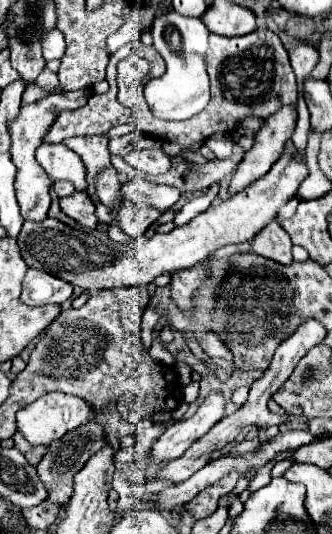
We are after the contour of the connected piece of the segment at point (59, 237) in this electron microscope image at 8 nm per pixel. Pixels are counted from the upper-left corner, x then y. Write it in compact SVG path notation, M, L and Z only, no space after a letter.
M284 152L270 172L244 188L244 192L238 192L218 206L210 206L188 224L174 228L170 234L154 234L152 238L142 240L136 250L112 250L94 234L74 230L54 218L46 218L42 222L24 222L18 236L20 254L30 268L48 270L56 278L62 278L64 282L82 290L148 286L160 274L190 268L226 244L250 242L268 222L276 218L278 208L296 196L296 190L306 176L308 170L304 156L298 154L292 158Z

